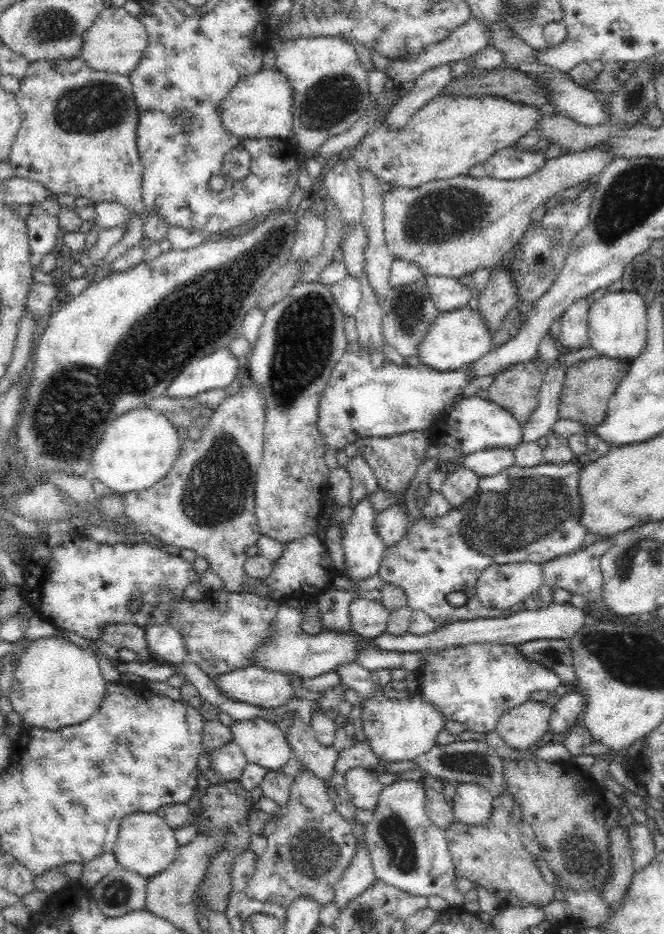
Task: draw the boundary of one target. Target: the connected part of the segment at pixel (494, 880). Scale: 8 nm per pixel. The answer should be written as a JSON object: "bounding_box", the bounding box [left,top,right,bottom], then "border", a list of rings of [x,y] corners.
{"bounding_box":[445,794,554,908],"border":[[[498,794],[493,798],[490,818],[478,830],[458,821],[445,830],[454,872],[457,877],[468,878],[476,887],[486,888],[494,894],[502,908],[528,904],[543,907],[554,900],[554,887],[544,879],[534,857],[524,849],[518,822],[512,817],[514,805],[512,795]]]}

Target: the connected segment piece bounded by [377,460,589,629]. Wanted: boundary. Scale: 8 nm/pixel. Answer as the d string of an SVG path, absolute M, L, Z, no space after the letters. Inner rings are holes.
M545 462L536 466L509 466L494 476L479 477L479 489L462 506L450 509L444 516L421 516L410 525L402 540L385 546L377 575L388 584L404 590L407 606L412 611L422 611L436 624L436 629L457 620L474 620L480 617L506 617L520 611L540 610L552 604L551 588L540 588L524 602L506 610L484 607L476 599L476 585L480 574L490 565L532 562L548 563L558 556L576 552L582 548L589 533L581 523L582 501L579 495L578 462ZM451 593L465 593L466 602L454 608L447 600Z

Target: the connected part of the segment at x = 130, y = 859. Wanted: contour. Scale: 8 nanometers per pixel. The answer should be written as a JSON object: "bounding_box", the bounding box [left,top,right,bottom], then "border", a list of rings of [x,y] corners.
{"bounding_box":[113,813,180,879],"border":[[[132,813],[126,815],[119,826],[116,846],[113,850],[120,867],[138,873],[145,879],[160,874],[178,855],[180,846],[175,829],[168,826],[157,813]]]}

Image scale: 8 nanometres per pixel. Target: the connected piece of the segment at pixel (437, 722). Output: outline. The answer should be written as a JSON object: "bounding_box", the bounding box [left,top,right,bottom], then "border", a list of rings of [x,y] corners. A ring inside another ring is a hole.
{"bounding_box":[335,661,448,762],"border":[[[358,661],[340,665],[335,671],[340,674],[341,682],[358,694],[362,703],[360,722],[364,738],[380,759],[386,762],[413,760],[438,744],[438,734],[445,729],[448,720],[434,704],[428,703],[420,692],[401,700],[389,698],[384,694],[384,687],[376,683],[370,677],[370,671]]]}

